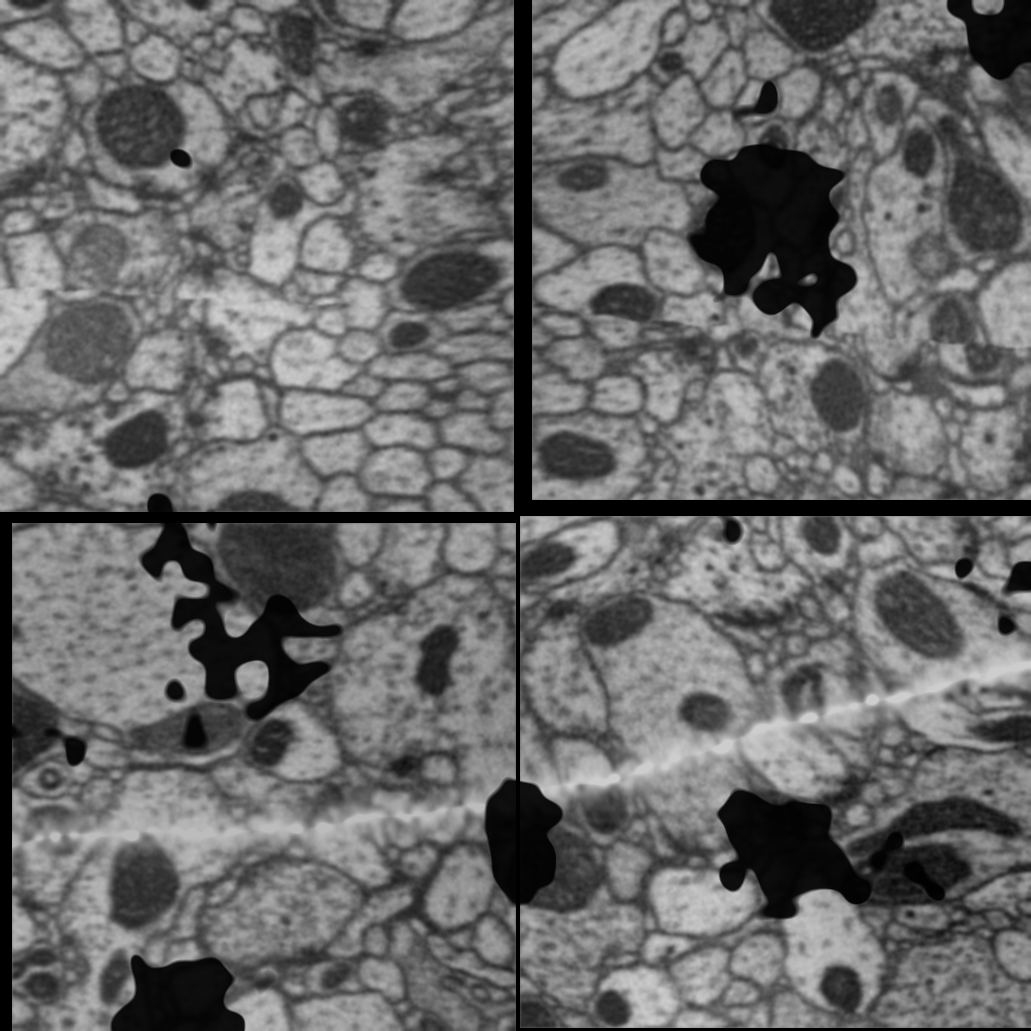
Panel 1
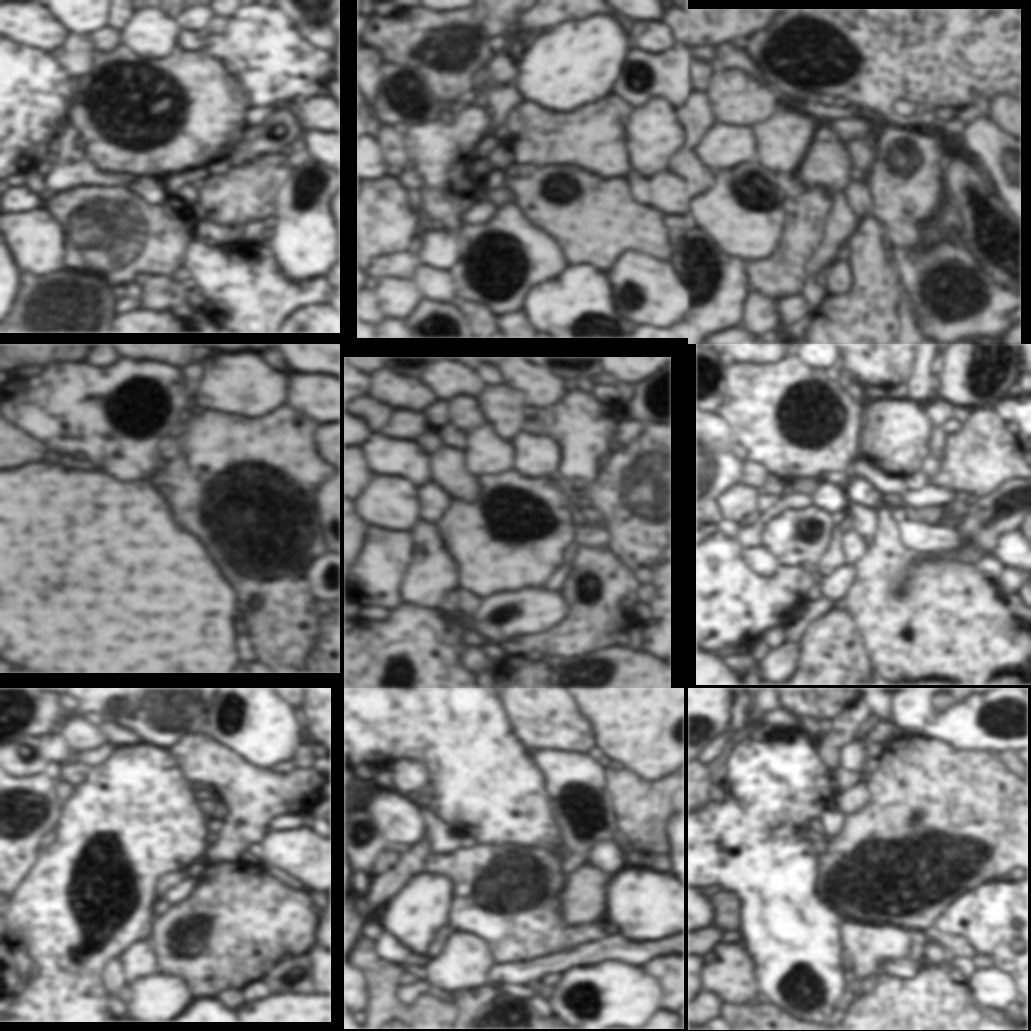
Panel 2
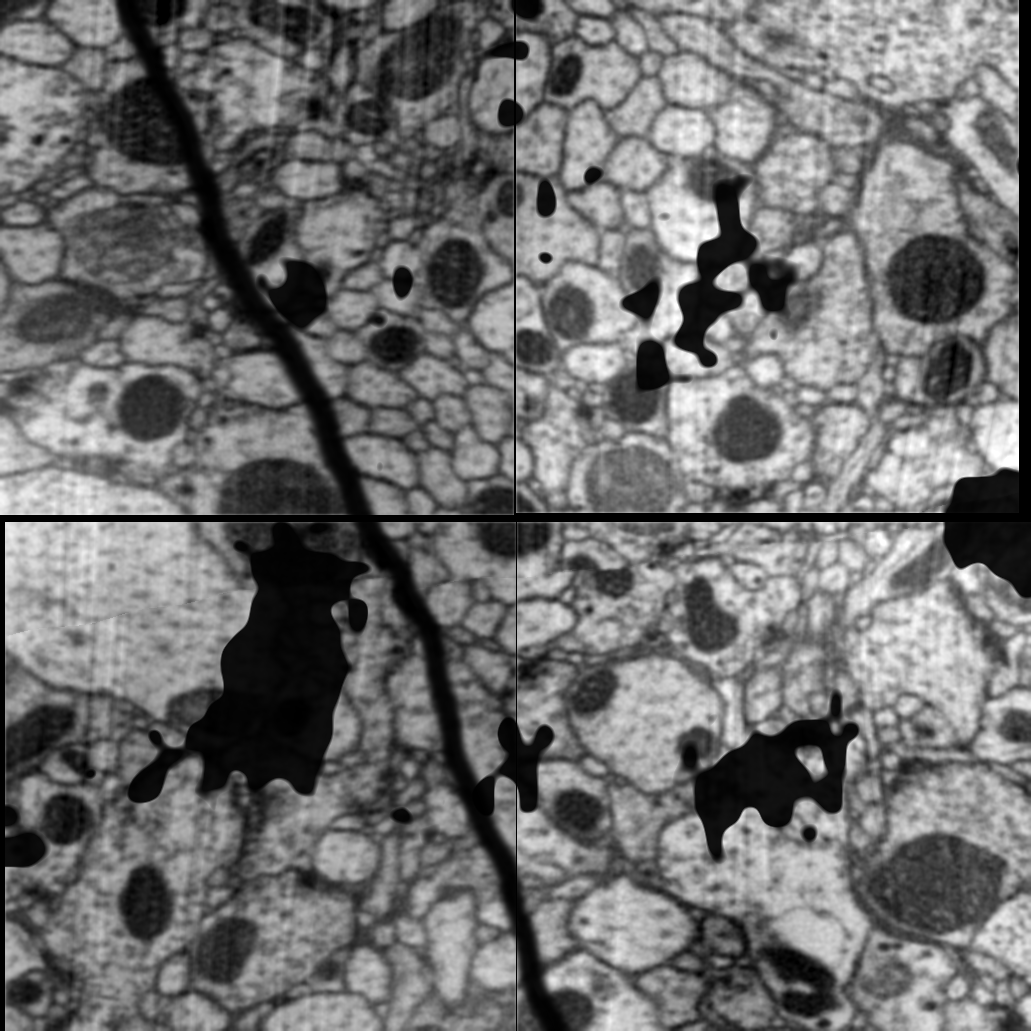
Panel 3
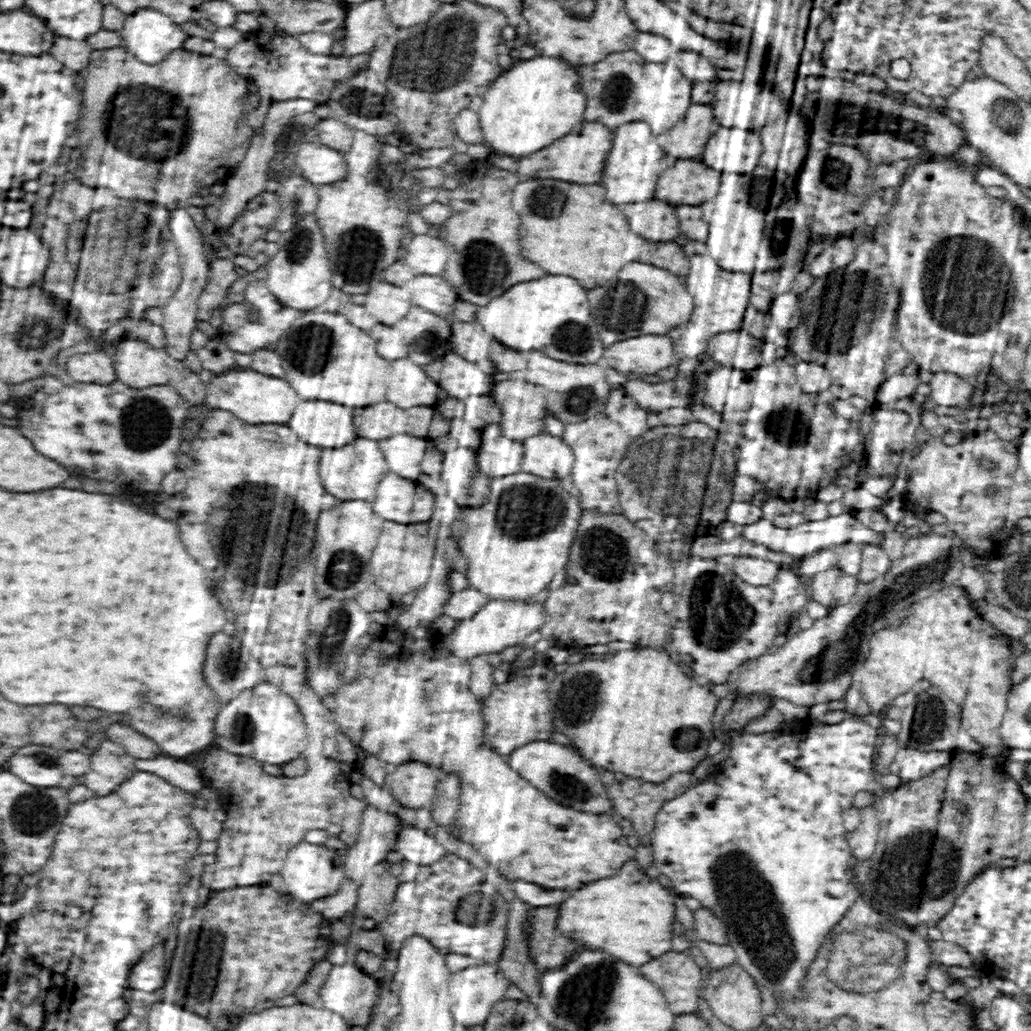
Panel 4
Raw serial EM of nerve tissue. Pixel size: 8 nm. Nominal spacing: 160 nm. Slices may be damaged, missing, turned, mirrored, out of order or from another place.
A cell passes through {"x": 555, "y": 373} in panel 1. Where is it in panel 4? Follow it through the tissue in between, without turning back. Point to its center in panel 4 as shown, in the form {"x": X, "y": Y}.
{"x": 499, "y": 457}

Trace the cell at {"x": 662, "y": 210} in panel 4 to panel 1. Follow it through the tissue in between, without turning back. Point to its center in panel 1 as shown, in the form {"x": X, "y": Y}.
{"x": 687, "y": 165}

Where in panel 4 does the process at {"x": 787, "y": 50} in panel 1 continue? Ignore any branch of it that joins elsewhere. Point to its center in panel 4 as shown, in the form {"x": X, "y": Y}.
{"x": 736, "y": 105}

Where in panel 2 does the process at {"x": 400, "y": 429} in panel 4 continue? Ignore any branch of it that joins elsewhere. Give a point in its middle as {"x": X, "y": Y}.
{"x": 376, "y": 415}

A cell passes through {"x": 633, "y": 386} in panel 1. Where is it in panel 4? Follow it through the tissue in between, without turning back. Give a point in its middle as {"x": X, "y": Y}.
{"x": 547, "y": 457}

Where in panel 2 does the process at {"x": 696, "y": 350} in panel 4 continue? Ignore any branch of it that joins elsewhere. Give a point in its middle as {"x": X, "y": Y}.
{"x": 707, "y": 290}

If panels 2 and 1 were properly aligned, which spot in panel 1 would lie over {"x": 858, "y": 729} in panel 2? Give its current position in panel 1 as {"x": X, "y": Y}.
{"x": 896, "y": 737}

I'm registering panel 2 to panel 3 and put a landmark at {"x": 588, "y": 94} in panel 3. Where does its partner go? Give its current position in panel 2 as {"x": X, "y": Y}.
{"x": 654, "y": 101}

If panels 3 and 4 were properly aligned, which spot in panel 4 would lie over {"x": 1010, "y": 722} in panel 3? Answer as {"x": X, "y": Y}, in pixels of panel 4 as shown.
{"x": 1018, "y": 712}

